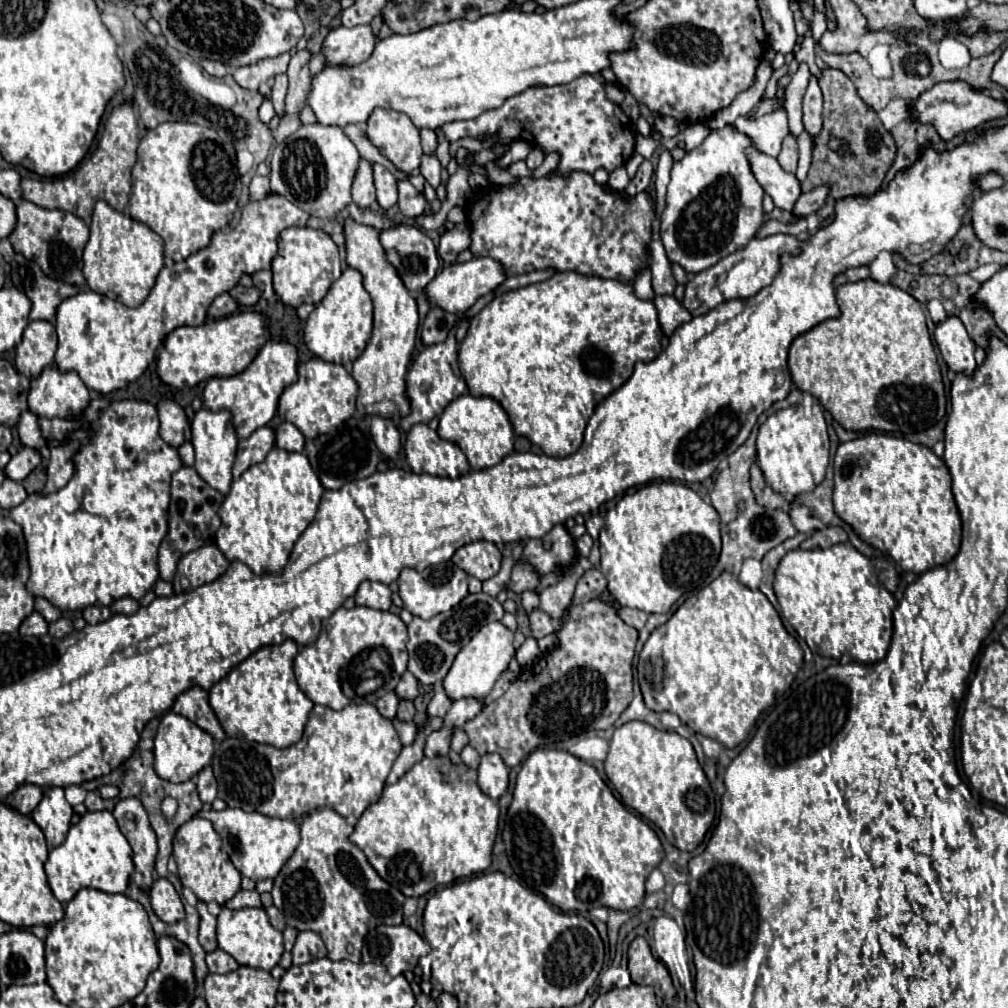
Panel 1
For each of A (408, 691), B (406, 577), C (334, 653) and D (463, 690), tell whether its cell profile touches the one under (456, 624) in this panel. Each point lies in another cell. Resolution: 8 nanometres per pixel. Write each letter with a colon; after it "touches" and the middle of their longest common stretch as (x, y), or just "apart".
A: touches (414, 676)
B: touches (441, 612)
C: touches (406, 646)
D: touches (465, 644)

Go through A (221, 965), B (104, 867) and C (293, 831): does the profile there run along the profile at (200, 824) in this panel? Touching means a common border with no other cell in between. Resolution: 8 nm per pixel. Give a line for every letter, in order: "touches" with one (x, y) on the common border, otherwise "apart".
A: apart
B: apart
C: touches (221, 844)

